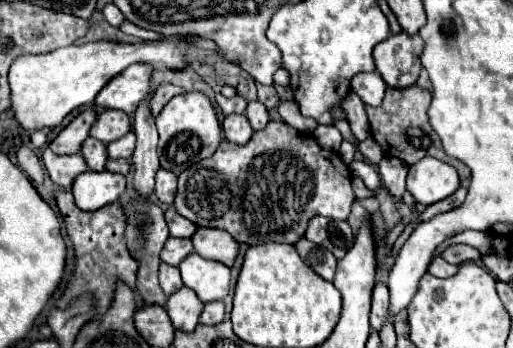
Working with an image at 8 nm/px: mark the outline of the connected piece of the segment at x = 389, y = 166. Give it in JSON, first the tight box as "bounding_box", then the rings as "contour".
{"bounding_box":[378,158,408,198],"contour":[[[382,158],[378,164],[378,172],[382,178],[382,184],[390,190],[394,198],[402,198],[406,190],[406,174],[408,174],[408,164],[400,162],[398,158]]]}

